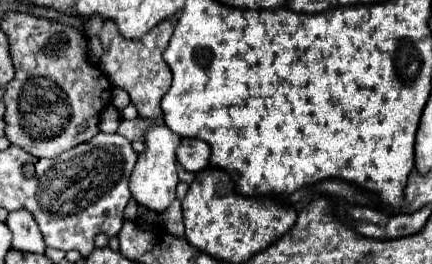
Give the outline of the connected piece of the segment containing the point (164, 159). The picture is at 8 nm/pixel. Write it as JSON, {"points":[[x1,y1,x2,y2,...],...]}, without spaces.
{"points":[[155,125,155,127,147,129,147,133,145,133,147,149,139,155,137,165,129,177,129,189,131,189,133,199,141,207,145,207,153,213,163,213,175,199,175,187,179,183,177,167,175,167,175,151,177,151,179,141,181,141,181,137,175,135,173,131,169,131,169,127,165,127,165,125]]}

